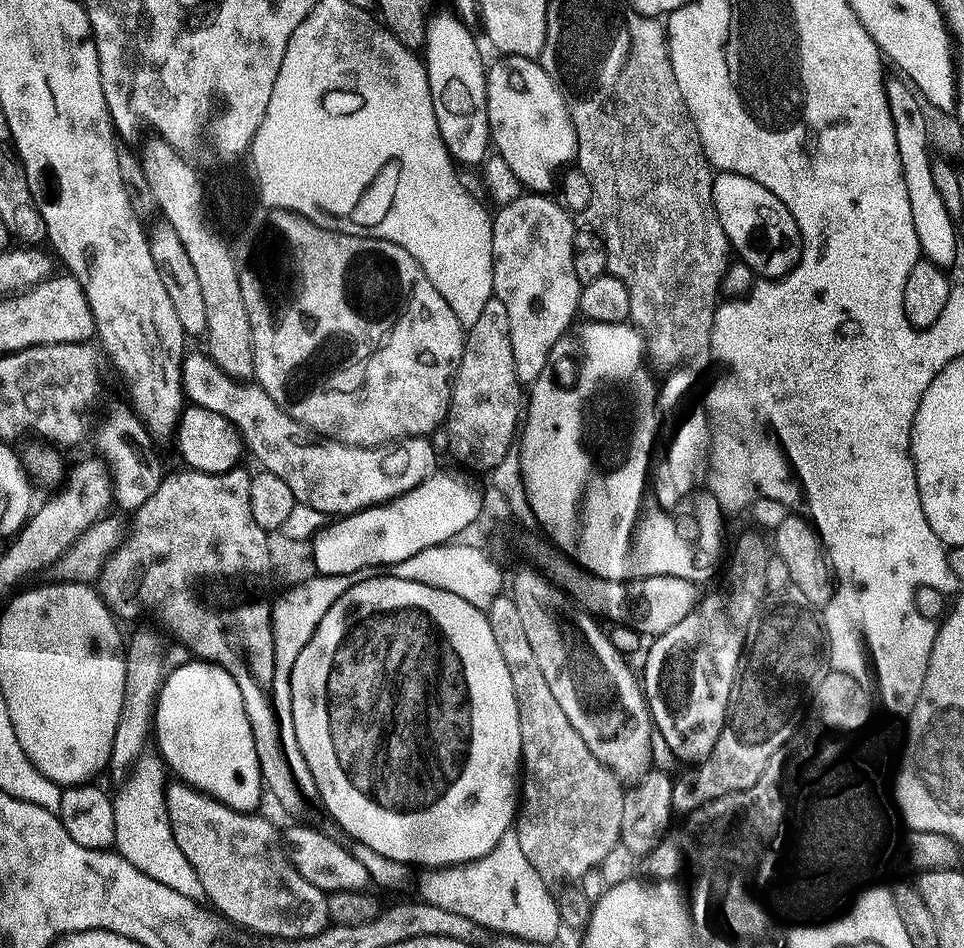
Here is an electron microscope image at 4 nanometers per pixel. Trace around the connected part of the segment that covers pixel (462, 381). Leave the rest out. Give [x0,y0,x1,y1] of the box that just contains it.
[446,298,526,474]

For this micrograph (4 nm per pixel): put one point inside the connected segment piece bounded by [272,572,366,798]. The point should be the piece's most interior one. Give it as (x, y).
(295, 618)

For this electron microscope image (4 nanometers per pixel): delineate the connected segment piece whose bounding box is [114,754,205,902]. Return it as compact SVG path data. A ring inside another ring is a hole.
M145 754L127 773L128 782L120 797L115 797L116 805L116 847L115 851L126 858L142 874L154 878L154 882L162 882L162 886L170 886L170 890L178 890L178 894L186 894L190 899L200 902L205 899L202 882L198 882L198 874L194 866L186 860L186 854L178 846L174 838L172 823L168 817L168 801L166 793L170 787L169 769L160 754Z

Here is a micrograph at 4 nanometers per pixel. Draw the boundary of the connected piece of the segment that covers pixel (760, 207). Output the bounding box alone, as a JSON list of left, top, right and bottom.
[712,172,804,280]

